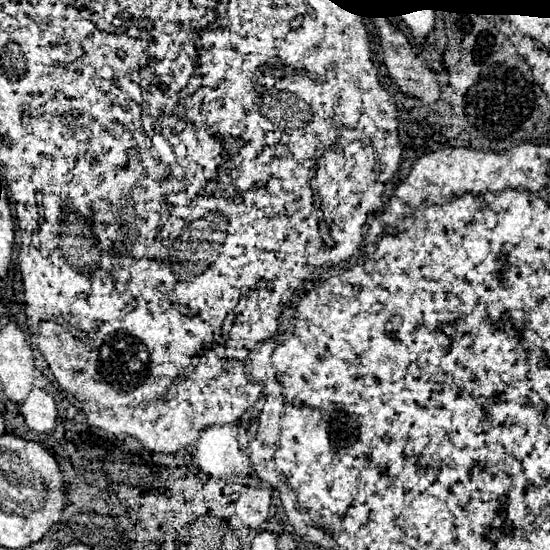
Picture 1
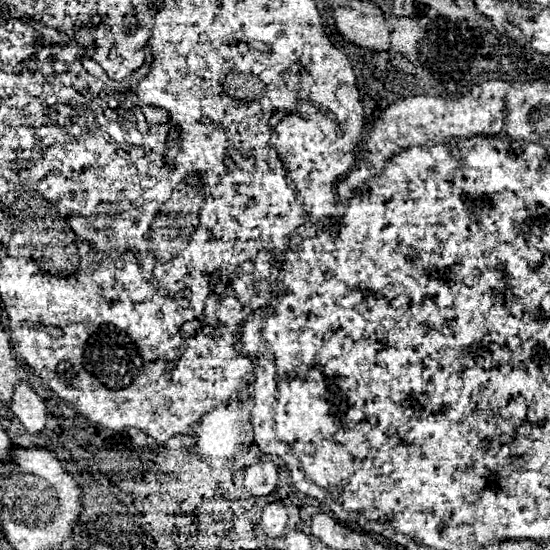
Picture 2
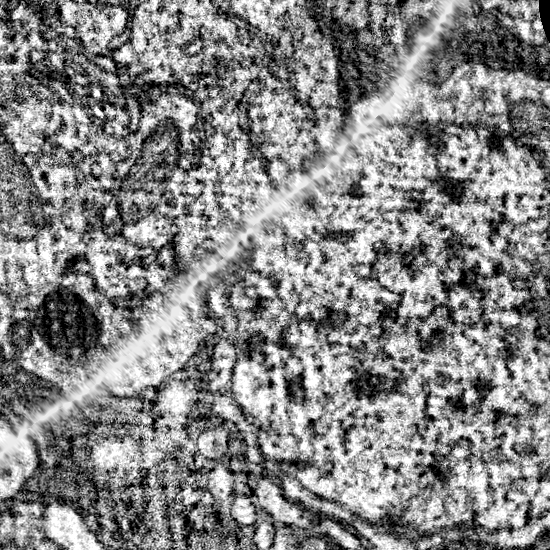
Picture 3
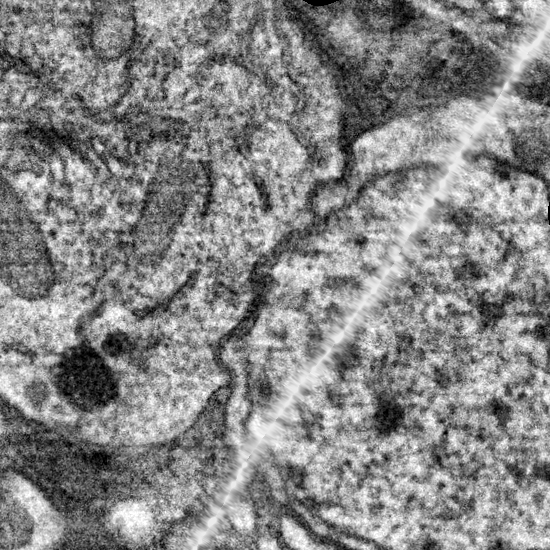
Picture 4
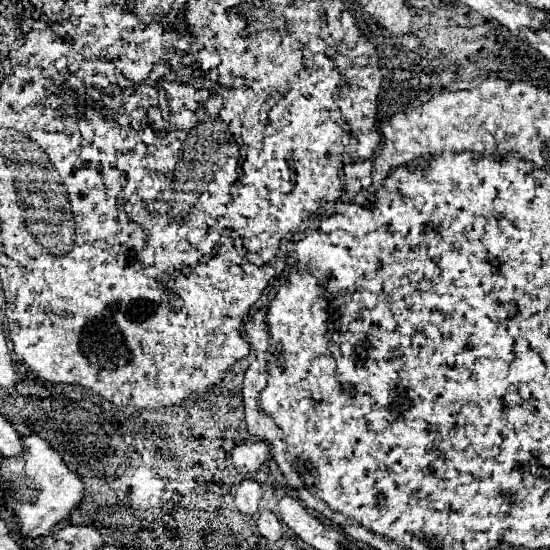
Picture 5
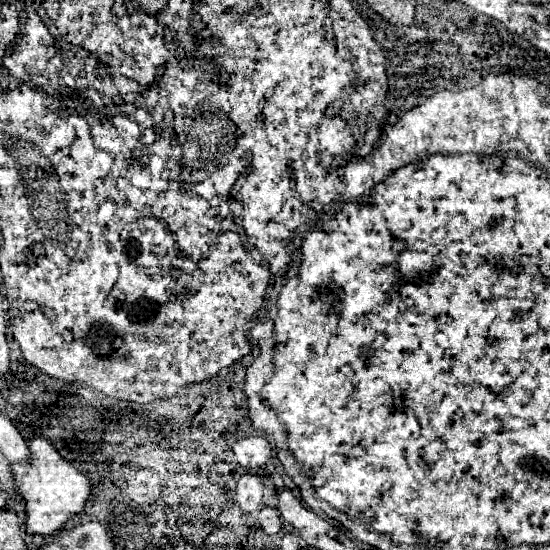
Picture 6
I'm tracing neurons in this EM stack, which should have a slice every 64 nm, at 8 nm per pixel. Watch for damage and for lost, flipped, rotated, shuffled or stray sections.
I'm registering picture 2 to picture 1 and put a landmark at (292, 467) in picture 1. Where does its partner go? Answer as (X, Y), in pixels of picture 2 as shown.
(291, 439)

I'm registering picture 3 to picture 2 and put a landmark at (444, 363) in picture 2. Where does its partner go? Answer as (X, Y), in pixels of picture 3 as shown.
(404, 347)

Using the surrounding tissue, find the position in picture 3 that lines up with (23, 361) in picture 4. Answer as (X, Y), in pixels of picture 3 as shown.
(7, 302)

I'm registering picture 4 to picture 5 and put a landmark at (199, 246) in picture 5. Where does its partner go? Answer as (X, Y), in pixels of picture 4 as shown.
(175, 276)

